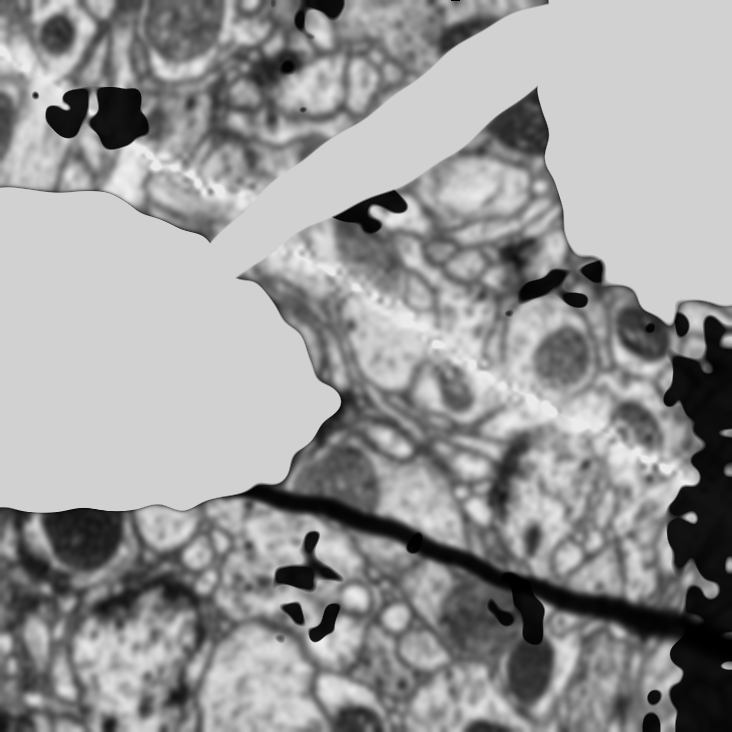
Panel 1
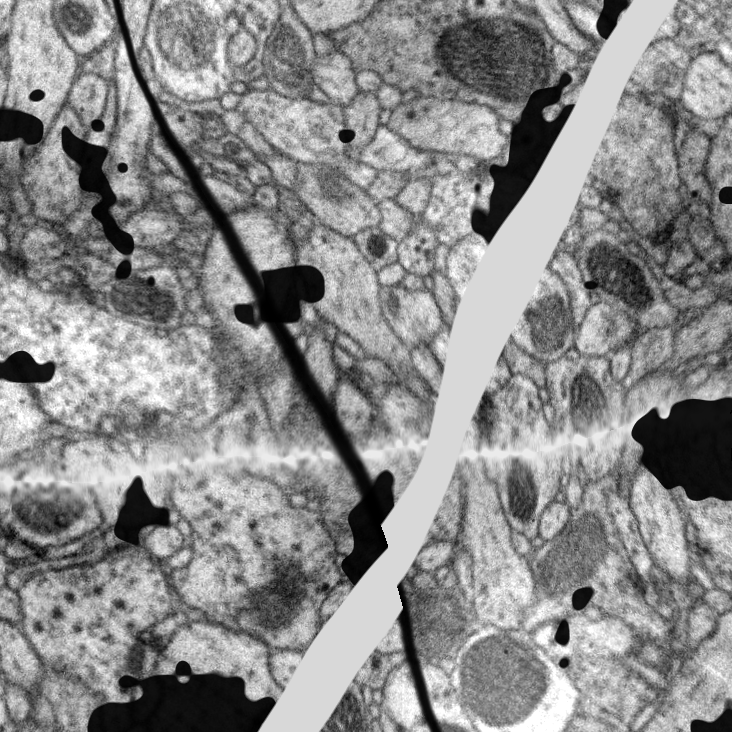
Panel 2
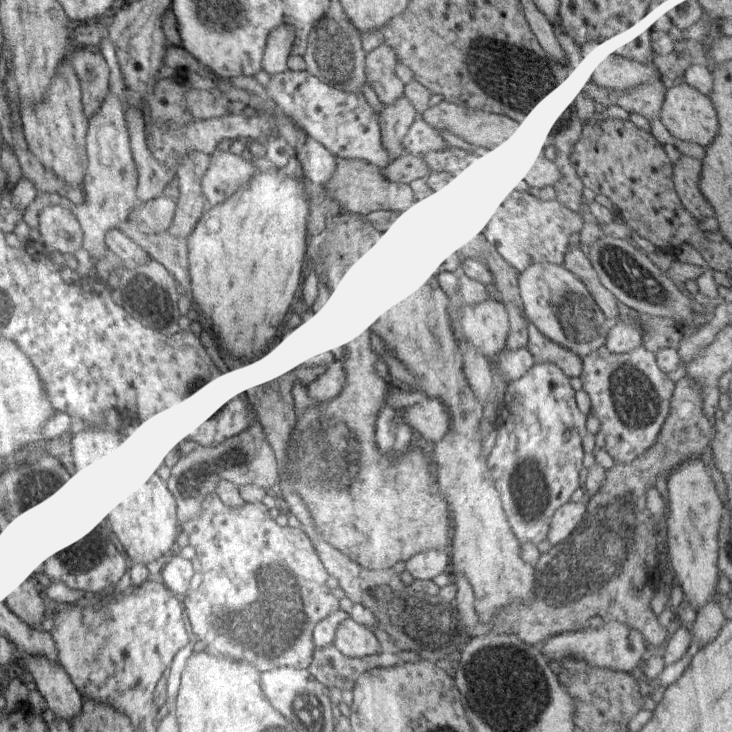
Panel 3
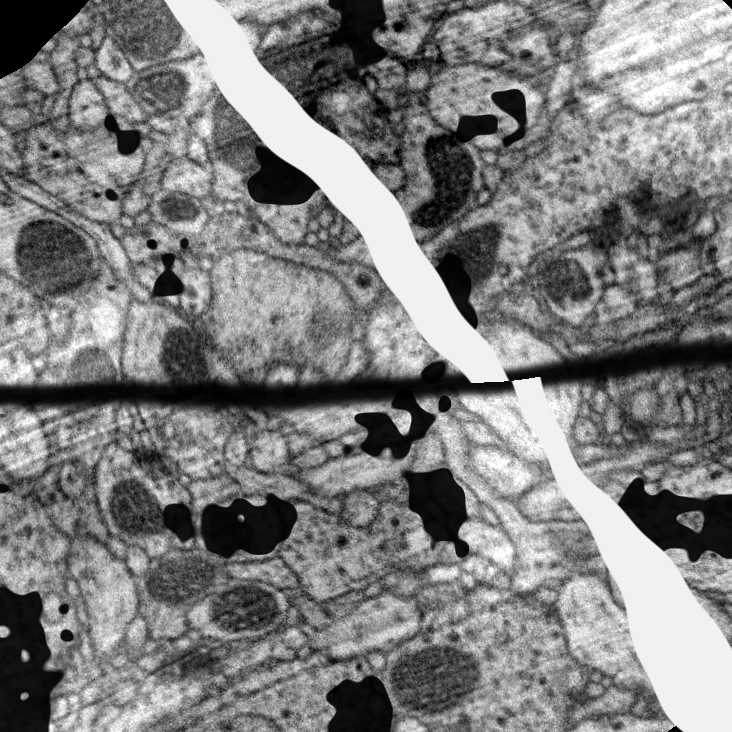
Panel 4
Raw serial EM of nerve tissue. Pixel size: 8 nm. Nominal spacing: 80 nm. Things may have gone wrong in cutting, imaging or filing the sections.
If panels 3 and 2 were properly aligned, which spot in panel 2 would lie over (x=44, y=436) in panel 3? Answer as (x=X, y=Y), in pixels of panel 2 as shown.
(x=29, y=443)

